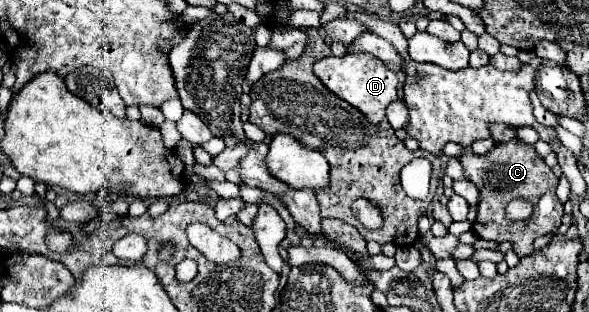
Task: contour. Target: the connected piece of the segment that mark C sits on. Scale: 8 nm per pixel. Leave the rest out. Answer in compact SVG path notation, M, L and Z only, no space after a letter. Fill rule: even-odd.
M514 138L510 142L496 144L490 152L482 156L466 152L458 160L462 164L464 178L470 180L480 190L478 216L472 228L478 238L484 238L490 242L512 242L514 252L518 256L528 256L532 254L534 240L538 236L546 236L552 232L552 228L560 226L560 218L564 210L562 210L562 202L556 196L558 178L546 166L546 162L536 154L534 146L528 146L522 140ZM516 196L522 196L534 202L536 218L532 222L512 222L506 218L506 204Z

